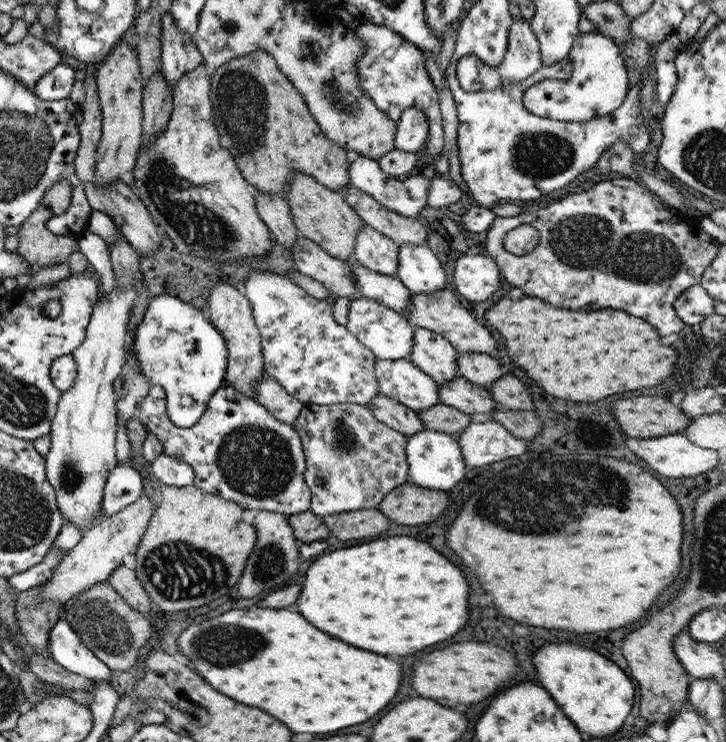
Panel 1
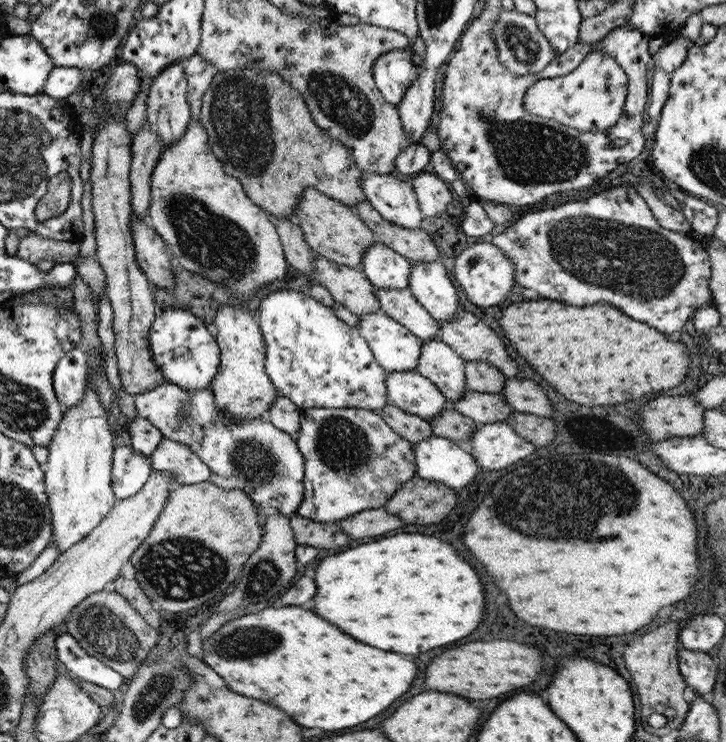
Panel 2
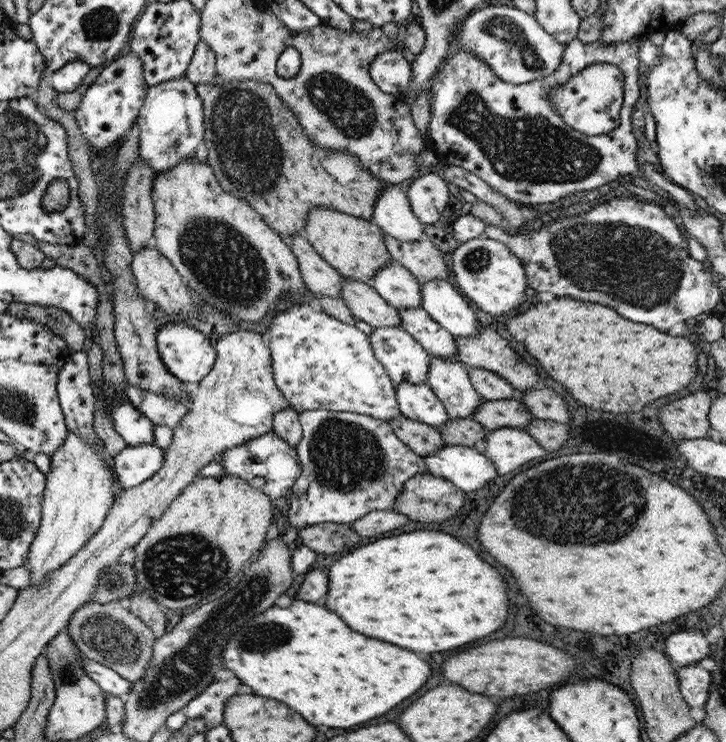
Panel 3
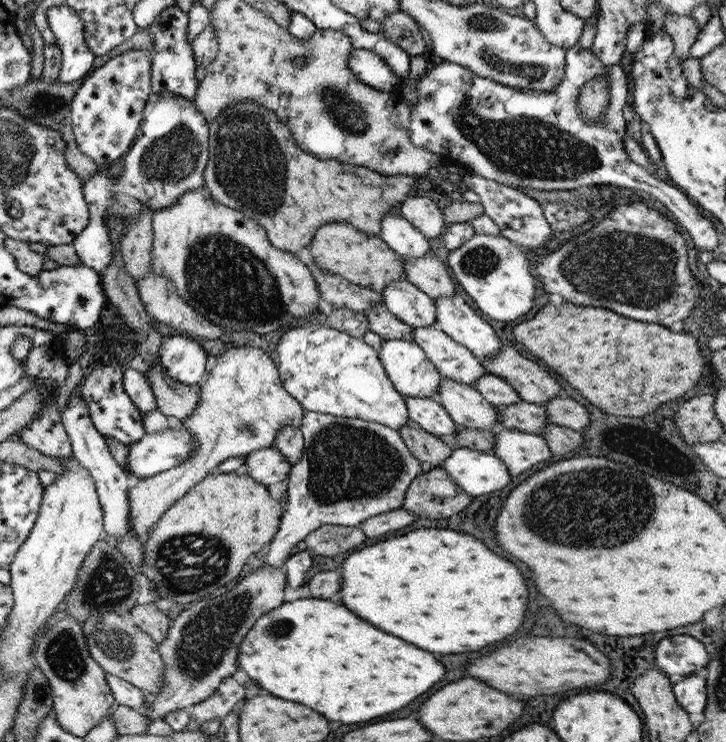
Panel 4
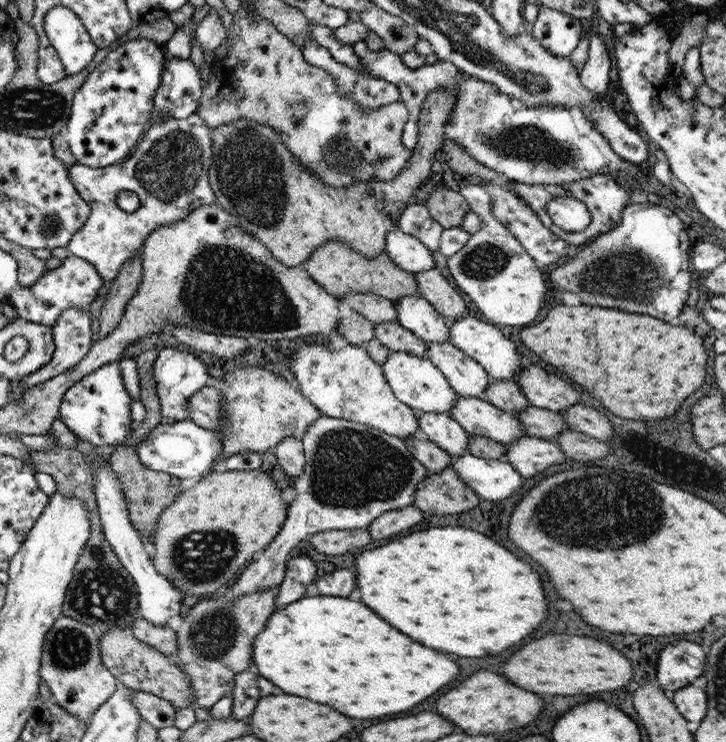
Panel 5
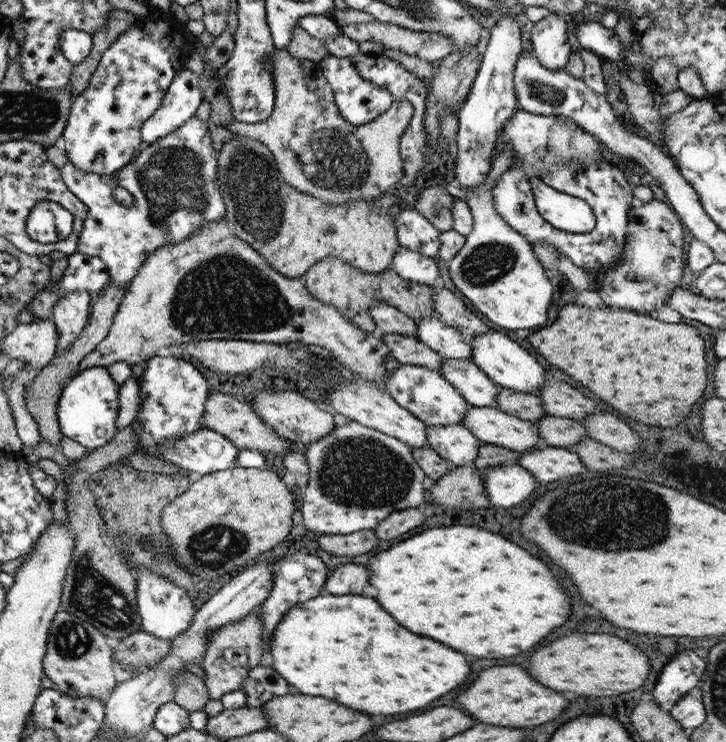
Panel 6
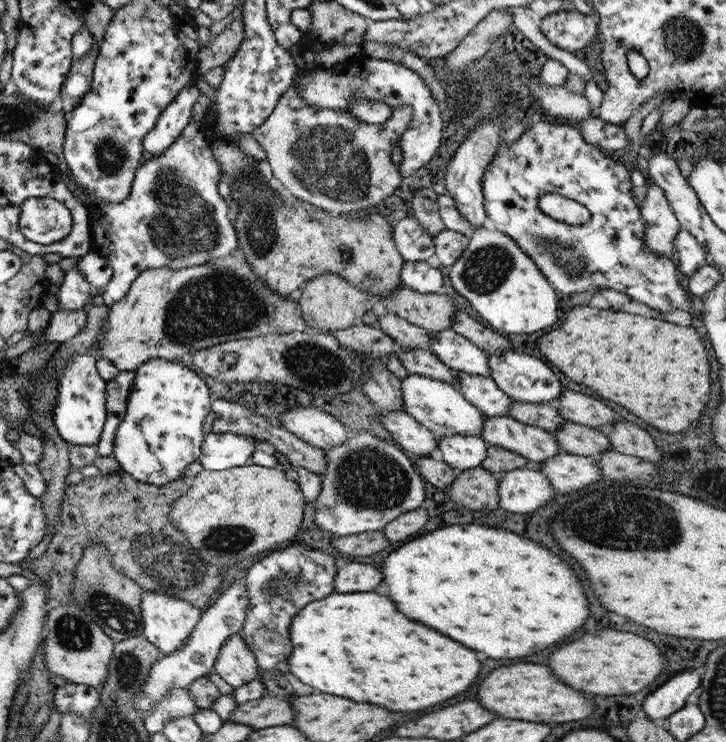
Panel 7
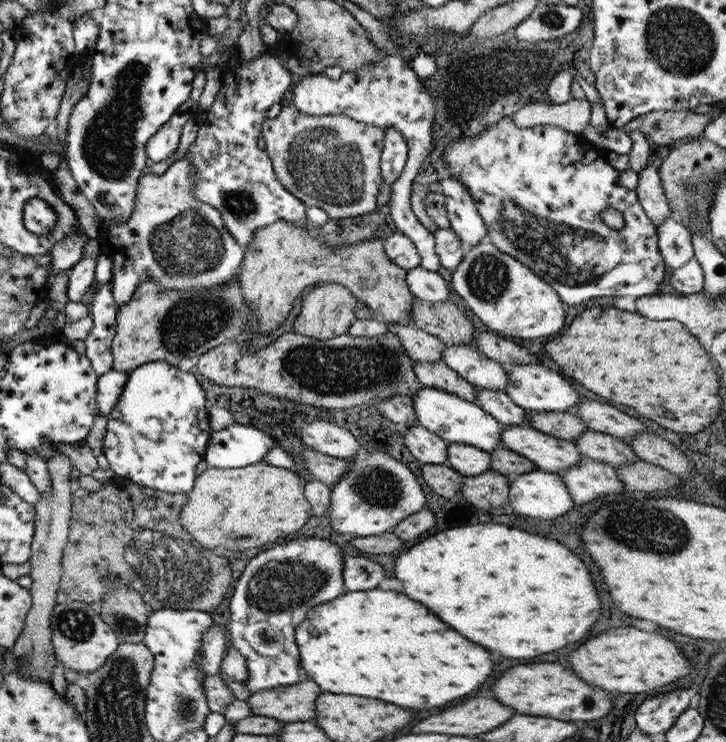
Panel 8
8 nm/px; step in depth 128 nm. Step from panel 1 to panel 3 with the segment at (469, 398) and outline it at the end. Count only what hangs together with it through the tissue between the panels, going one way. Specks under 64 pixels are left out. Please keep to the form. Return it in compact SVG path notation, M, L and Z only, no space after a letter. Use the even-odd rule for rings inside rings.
M514 397L507 400L482 400L471 419L490 431L505 427L524 429L532 416L529 409Z

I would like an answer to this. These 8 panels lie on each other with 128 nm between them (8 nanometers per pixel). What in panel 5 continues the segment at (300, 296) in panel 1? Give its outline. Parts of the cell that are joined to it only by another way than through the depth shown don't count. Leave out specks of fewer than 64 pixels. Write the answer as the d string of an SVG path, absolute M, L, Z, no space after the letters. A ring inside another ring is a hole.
M307 341L299 346L294 353L291 352L291 356L293 358L289 362L289 368L295 374L293 386L303 394L304 398L309 400L310 404L317 408L320 414L357 422L402 440L407 436L418 435L417 413L398 402L397 398L393 396L380 366L370 358L363 345L348 343L345 347L337 350L333 348L333 344L325 341L323 341L323 344L317 344L316 341Z

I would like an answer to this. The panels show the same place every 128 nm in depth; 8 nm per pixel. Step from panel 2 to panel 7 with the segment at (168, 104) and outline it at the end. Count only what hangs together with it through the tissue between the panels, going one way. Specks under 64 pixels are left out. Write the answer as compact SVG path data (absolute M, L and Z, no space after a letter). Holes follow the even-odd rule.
M191 120L163 154L146 156L135 168L129 194L120 203L97 200L69 172L71 181L89 199L90 252L105 259L112 269L112 276L99 295L107 307L125 297L143 270L202 266L237 250L237 233L229 220L227 203L217 193L221 170L205 142L205 124Z

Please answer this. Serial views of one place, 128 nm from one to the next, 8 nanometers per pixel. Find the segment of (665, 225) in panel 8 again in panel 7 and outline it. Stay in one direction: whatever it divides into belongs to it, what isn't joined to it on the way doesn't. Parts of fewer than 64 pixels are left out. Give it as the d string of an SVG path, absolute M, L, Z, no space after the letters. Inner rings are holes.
M683 227L673 237L671 253L675 268L682 277L689 276L704 264L704 253L695 239Z

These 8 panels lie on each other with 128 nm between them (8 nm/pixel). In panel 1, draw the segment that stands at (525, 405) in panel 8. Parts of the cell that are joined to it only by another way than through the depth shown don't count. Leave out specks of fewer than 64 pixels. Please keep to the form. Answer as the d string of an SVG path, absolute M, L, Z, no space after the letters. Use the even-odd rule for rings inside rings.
M425 244L397 245L397 252L395 277L411 294L432 294L445 289L445 272Z

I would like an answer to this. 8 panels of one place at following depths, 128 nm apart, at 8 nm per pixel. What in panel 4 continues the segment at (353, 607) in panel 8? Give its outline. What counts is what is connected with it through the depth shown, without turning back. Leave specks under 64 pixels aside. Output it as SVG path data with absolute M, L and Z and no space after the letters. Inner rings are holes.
M309 597L282 602L281 606L262 614L247 630L237 650L237 671L241 676L261 682L259 686L277 698L303 702L327 720L343 724L367 722L383 712L397 712L427 692L445 676L445 668L425 650L419 650L391 634L357 618L339 602Z

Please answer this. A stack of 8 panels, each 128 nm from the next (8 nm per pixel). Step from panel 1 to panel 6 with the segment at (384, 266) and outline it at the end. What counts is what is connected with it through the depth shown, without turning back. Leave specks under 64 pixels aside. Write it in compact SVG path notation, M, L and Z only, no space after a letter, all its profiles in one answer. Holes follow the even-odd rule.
M437 316L424 317L418 326L418 339L434 350L442 359L471 361L471 345L464 341L462 334L446 326Z

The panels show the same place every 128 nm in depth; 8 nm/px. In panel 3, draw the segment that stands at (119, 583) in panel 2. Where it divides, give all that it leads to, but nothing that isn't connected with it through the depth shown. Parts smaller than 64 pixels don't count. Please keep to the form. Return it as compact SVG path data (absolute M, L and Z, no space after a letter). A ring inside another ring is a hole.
M134 593L124 602L129 612L135 614L147 628L152 630L155 639L165 632L165 626L167 626L165 623L167 618L163 616L165 610L157 606L157 602L152 598L143 597L141 593Z

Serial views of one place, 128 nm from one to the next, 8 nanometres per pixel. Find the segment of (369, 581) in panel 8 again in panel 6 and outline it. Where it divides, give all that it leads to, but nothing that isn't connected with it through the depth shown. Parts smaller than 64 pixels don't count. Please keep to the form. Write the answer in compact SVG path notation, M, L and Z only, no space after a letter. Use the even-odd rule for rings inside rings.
M347 563L330 569L323 584L329 595L359 594L369 584L369 570L363 566Z

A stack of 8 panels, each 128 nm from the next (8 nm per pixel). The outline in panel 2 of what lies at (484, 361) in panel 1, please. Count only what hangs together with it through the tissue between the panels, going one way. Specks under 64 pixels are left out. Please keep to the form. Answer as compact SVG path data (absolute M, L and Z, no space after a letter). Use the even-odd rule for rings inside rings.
M477 360L464 362L466 388L472 392L501 394L505 377L495 366Z

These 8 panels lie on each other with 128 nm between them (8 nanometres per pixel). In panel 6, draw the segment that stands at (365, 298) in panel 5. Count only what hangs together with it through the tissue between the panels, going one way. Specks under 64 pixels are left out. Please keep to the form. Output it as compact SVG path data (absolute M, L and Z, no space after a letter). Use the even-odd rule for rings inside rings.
M379 303L366 309L371 319L377 323L375 331L380 334L397 334L418 339L418 326L411 318L393 306Z

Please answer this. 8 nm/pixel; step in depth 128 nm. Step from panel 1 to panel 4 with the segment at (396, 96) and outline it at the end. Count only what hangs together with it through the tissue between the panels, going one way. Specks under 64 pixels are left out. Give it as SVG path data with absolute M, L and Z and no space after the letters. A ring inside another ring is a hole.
M353 49L348 52L347 68L359 78L363 84L381 92L400 87L400 79L393 76L389 66L378 58L374 52L365 49Z

